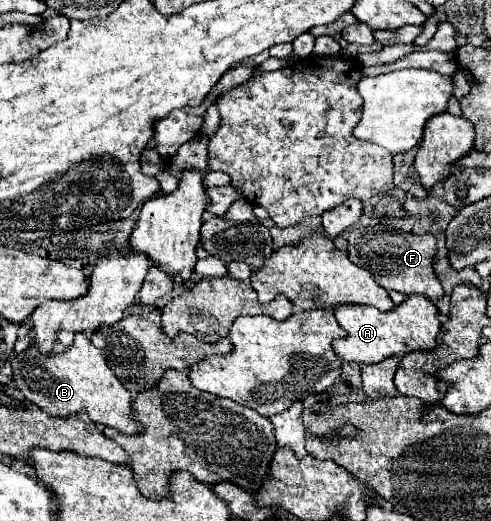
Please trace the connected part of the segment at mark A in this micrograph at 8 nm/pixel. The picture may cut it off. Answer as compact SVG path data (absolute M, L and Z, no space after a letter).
M417 294L407 296L407 300L391 312L381 312L373 306L337 306L335 318L341 328L347 330L347 338L335 340L333 350L341 360L357 364L377 364L389 356L403 356L415 350L433 350L435 338L441 330L437 306Z

